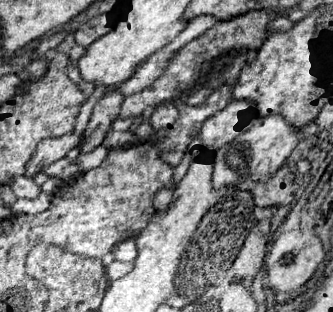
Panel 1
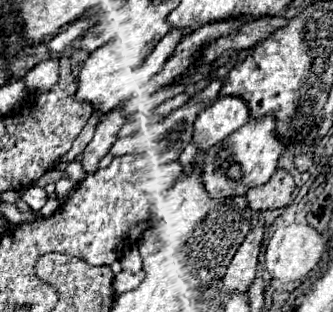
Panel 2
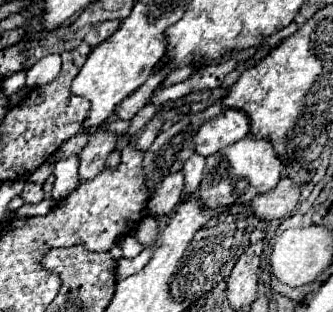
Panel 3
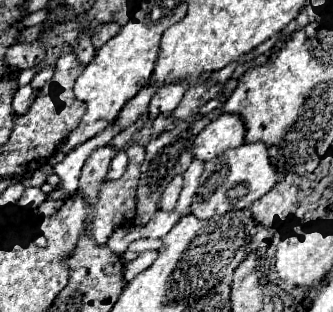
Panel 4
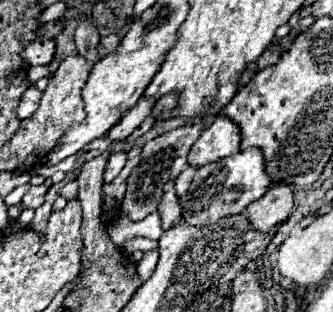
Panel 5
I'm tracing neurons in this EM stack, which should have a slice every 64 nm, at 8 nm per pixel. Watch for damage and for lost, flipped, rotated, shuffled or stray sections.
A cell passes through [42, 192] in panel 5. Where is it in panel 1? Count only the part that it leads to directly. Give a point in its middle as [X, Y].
[24, 186]

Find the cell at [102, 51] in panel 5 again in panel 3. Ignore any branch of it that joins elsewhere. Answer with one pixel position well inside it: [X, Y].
[102, 32]

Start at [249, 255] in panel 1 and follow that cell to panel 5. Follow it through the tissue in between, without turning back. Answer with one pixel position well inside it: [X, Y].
[249, 305]

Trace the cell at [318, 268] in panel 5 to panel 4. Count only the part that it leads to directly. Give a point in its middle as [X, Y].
[304, 256]

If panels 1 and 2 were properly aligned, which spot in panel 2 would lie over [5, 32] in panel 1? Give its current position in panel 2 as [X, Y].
[3, 37]

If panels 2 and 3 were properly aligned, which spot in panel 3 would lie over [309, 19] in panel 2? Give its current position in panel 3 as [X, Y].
[318, 20]

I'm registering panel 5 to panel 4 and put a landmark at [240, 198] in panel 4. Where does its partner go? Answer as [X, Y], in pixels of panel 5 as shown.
[237, 198]

